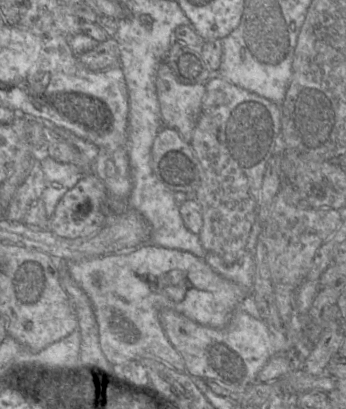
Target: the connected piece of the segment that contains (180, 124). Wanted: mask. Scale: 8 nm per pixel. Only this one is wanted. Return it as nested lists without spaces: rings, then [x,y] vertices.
[[[163,61],[156,75],[156,90],[163,125],[175,129],[184,141],[191,143],[206,93],[205,84],[180,83]]]

